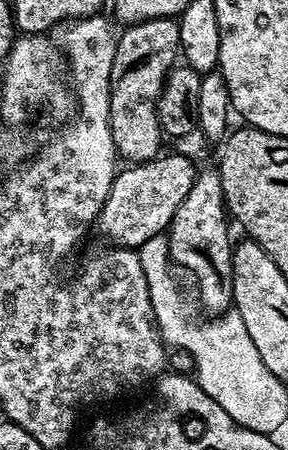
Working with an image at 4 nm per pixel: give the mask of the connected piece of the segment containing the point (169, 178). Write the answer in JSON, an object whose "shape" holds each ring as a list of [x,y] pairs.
{"shape":[[[161,154],[155,160],[147,160],[144,164],[124,167],[117,171],[116,177],[112,180],[110,194],[102,206],[95,227],[97,233],[100,232],[110,240],[109,243],[134,250],[144,245],[150,238],[161,235],[171,224],[178,206],[182,206],[182,198],[186,198],[186,194],[190,194],[190,186],[196,181],[198,168],[191,159],[177,154],[170,154],[170,156]]]}

